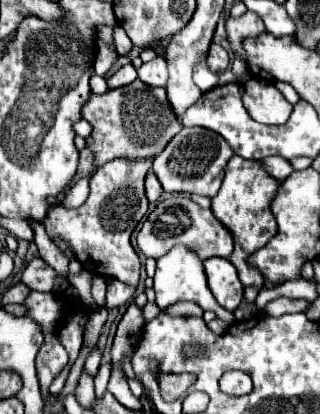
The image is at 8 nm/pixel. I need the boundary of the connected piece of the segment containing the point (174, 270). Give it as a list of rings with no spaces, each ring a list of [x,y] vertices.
[[[174,246],[168,254],[158,258],[156,276],[154,276],[154,290],[156,290],[156,304],[160,308],[172,306],[172,304],[176,304],[180,300],[196,302],[204,310],[214,310],[216,312],[216,308],[220,308],[218,302],[214,302],[214,296],[210,296],[202,260],[196,258],[196,254],[192,254],[192,250],[188,250],[186,246]]]

